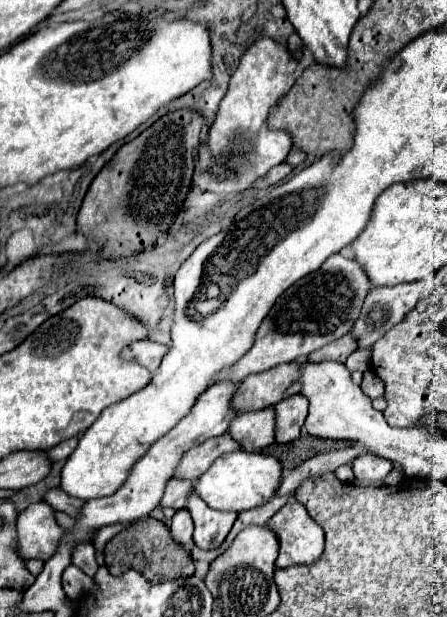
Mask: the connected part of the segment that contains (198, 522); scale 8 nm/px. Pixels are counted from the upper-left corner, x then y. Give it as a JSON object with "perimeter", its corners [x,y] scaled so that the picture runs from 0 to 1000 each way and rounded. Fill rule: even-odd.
{"perimeter":[[[438,799],[425,802],[421,828],[434,841],[434,880],[456,893],[488,890],[528,844],[528,831],[470,825]]]}

